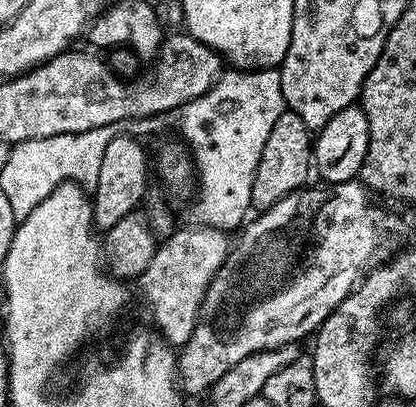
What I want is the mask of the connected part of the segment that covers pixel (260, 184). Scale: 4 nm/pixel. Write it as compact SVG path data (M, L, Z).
M286 108L267 135L267 144L263 144L255 184L251 184L252 209L257 212L270 210L275 203L283 200L283 196L302 189L310 181L309 170L311 174L311 131L293 110Z

